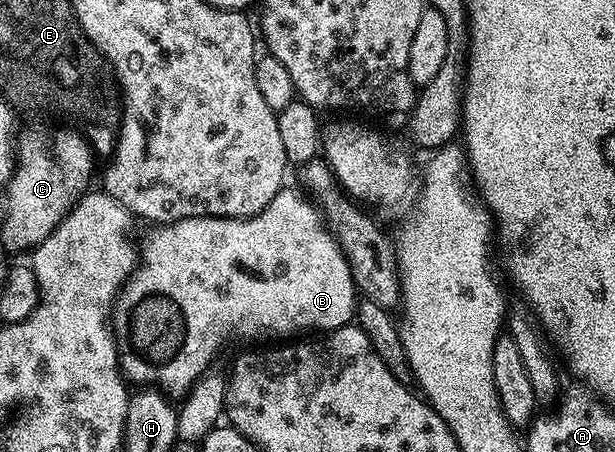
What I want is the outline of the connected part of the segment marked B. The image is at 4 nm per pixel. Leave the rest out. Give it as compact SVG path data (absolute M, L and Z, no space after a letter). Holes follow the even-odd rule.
M282 187L275 195L275 199L271 199L269 206L262 213L257 213L253 217L192 217L182 221L172 221L170 225L157 225L154 228L154 233L145 241L145 249L143 245L143 256L140 258L139 267L134 269L133 274L125 282L121 295L117 298L117 304L111 318L115 336L121 344L119 349L121 372L125 374L130 382L142 381L140 383L142 386L156 387L169 395L174 395L173 393L185 395L200 377L210 371L211 366L218 360L219 355L211 355L211 351L193 351L193 333L191 333L191 349L187 349L187 365L169 365L169 363L177 361L177 355L173 355L173 341L165 341L171 325L219 325L219 347L215 347L217 335L203 331L203 335L199 339L201 341L199 349L214 349L216 353L220 354L233 336L250 337L253 341L259 340L260 337L289 339L294 335L304 334L301 333L304 329L317 329L313 331L342 329L354 320L358 308L359 294L357 286L353 283L353 276L349 270L345 254L342 253L341 246L337 244L332 233L330 233L329 226L325 224L318 206L308 196L302 195L300 192L297 194L295 190L289 188ZM157 349L163 349L163 351L169 349L169 355L167 357L157 355Z

